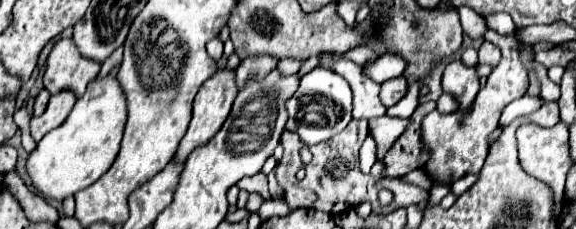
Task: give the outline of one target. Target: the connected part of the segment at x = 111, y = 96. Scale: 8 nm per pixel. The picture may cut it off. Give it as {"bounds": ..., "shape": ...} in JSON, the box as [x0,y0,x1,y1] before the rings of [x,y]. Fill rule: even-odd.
{"bounds":[27,77,127,199],"shape":[[[97,77],[87,85],[83,97],[77,99],[69,119],[49,135],[45,135],[37,149],[27,159],[27,173],[35,189],[43,197],[65,199],[77,191],[93,185],[113,165],[123,129],[127,121],[127,101],[117,77]]]}

